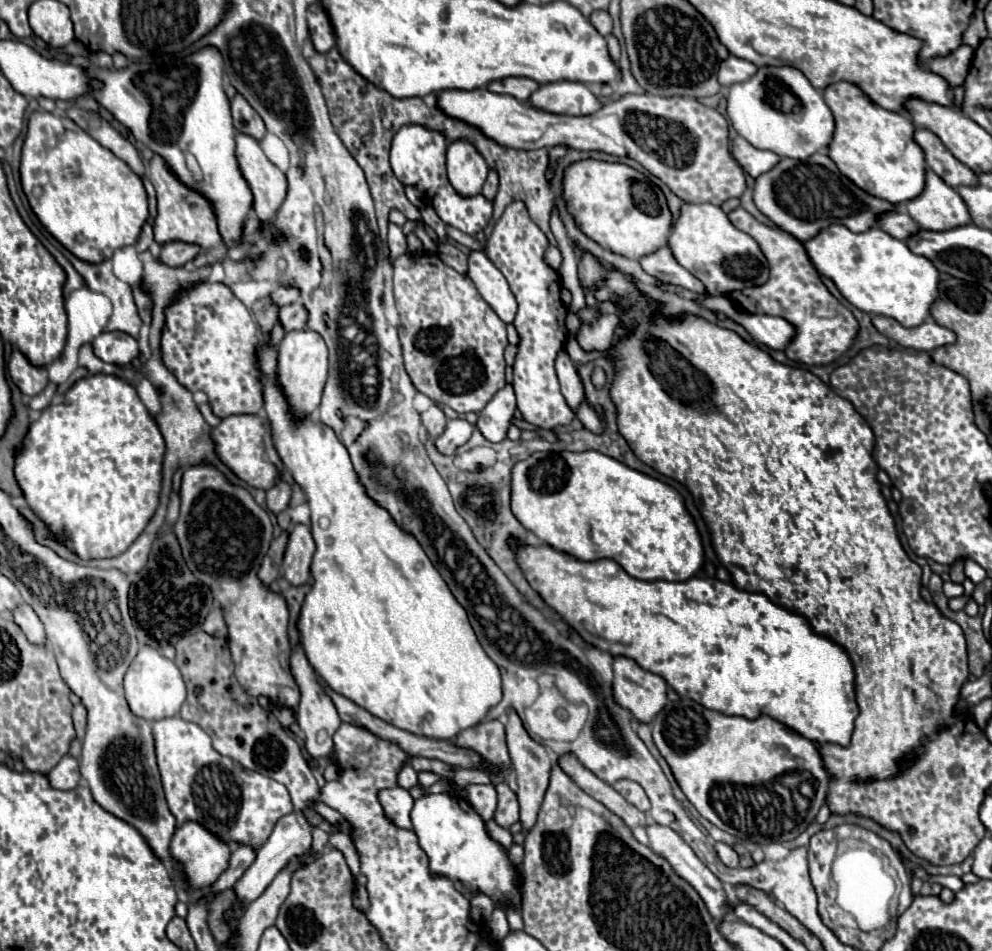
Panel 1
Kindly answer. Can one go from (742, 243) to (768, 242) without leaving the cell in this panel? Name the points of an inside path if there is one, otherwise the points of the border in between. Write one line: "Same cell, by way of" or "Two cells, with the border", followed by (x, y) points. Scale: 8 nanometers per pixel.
Two cells, with the border (728, 213), (729, 220), (735, 228), (754, 237), (769, 266), (769, 279), (764, 284), (735, 290), (728, 297)

